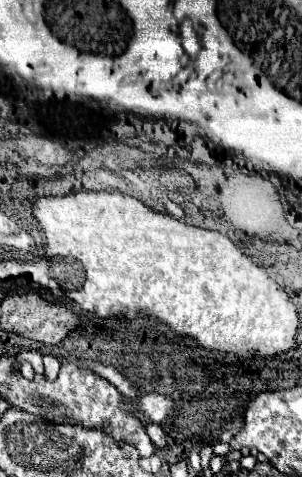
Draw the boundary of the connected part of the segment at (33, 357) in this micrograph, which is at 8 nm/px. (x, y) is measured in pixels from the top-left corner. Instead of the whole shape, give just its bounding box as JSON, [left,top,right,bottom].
[16,351,44,369]

